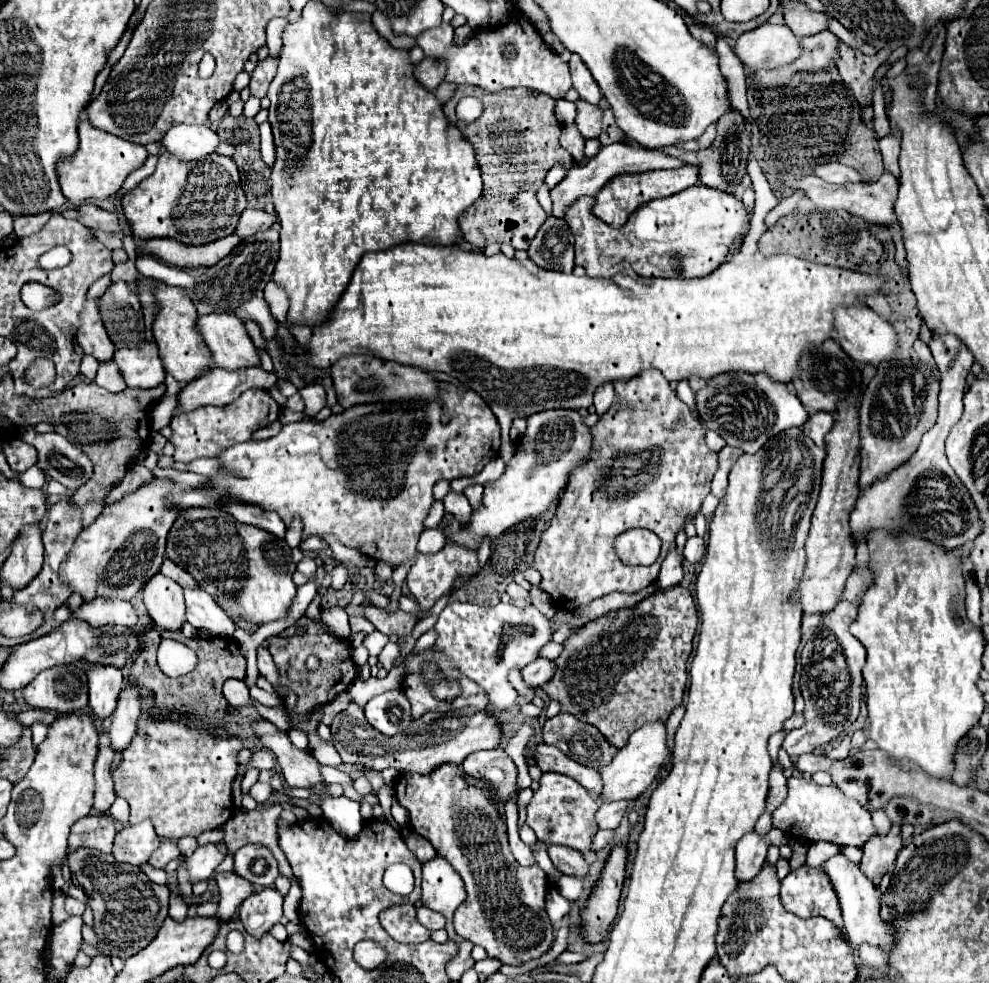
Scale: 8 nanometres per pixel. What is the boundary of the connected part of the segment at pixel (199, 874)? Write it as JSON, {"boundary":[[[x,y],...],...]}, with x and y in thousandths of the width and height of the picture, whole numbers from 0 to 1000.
{"boundary":[[[210,858],[200,862],[192,872],[184,872],[182,874],[182,882],[186,882],[190,886],[190,894],[192,898],[200,898],[200,896],[208,896],[212,894],[214,886],[224,878],[226,870],[218,864],[218,860]]]}

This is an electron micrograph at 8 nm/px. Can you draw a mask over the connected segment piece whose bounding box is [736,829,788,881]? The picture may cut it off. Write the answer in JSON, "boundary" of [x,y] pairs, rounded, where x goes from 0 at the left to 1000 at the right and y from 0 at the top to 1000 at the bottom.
{"boundary":[[[779,843],[775,849],[766,849],[764,845],[752,849],[744,860],[744,894],[756,896],[764,892],[766,884],[770,884],[775,876],[775,868],[779,860],[795,860],[797,851],[789,847],[789,843]]]}

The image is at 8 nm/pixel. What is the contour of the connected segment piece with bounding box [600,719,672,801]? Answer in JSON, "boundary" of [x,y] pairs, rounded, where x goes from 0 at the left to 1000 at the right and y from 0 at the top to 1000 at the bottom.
{"boundary":[[[669,731],[651,736],[645,744],[641,744],[641,748],[637,748],[635,756],[629,762],[625,762],[621,774],[607,784],[611,795],[611,803],[609,803],[611,815],[643,813],[661,795],[663,786],[677,774],[679,774],[679,764],[675,760],[673,736]]]}

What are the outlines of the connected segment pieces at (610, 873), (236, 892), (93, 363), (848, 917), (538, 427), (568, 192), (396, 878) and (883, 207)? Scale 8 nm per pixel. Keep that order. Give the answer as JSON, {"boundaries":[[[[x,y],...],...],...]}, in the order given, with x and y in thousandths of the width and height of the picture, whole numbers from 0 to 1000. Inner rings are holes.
{"boundaries":[[[[625,860],[609,886],[609,892],[599,906],[593,925],[588,927],[588,939],[590,939],[590,953],[597,959],[609,957],[613,951],[613,945],[619,941],[623,927],[625,927],[625,917],[627,917],[627,904],[631,896],[631,882],[633,882],[633,864]]],[[[218,888],[218,898],[222,904],[222,919],[220,919],[220,937],[231,939],[233,933],[237,931],[239,923],[257,906],[255,900],[241,892],[239,888]]],[[[85,361],[83,365],[83,373],[81,373],[81,379],[87,381],[91,388],[95,388],[95,381],[97,381],[97,375],[99,375],[99,367],[91,361]]],[[[847,868],[841,874],[833,876],[829,884],[837,890],[837,894],[847,910],[851,933],[853,933],[853,945],[857,949],[859,961],[868,963],[870,959],[876,957],[876,959],[888,961],[892,967],[900,965],[900,941],[896,941],[890,933],[890,906],[880,898],[880,894],[874,892],[874,888],[868,884],[868,880],[859,878],[851,868]]],[[[558,416],[540,420],[532,428],[534,436],[524,451],[520,465],[512,473],[510,483],[504,489],[493,489],[489,493],[487,516],[477,520],[473,536],[465,536],[459,530],[451,536],[451,548],[481,558],[489,544],[504,546],[532,528],[546,526],[560,510],[568,506],[578,477],[595,469],[599,459],[599,438],[590,432],[584,418]]],[[[617,145],[617,148],[611,148],[611,150],[607,150],[607,156],[595,164],[595,168],[590,168],[590,170],[584,170],[584,168],[576,170],[572,180],[556,194],[556,200],[558,200],[558,207],[560,207],[558,219],[560,221],[570,221],[572,209],[576,209],[578,204],[582,204],[588,198],[605,198],[607,192],[615,184],[625,180],[625,178],[631,178],[631,176],[653,176],[653,174],[661,174],[661,172],[684,172],[688,168],[690,168],[688,162],[675,160],[669,154],[651,152],[645,145]]],[[[396,880],[388,888],[388,902],[402,910],[413,910],[419,904],[419,890],[413,880]]],[[[894,174],[892,180],[886,186],[868,186],[868,188],[839,188],[835,184],[831,184],[825,178],[817,178],[811,182],[803,182],[803,180],[791,180],[799,190],[813,194],[817,202],[823,204],[823,209],[829,215],[841,215],[841,213],[853,213],[874,225],[892,229],[892,231],[910,231],[906,219],[904,219],[904,207],[906,207],[906,194],[908,194],[908,182],[900,176]]]]}

